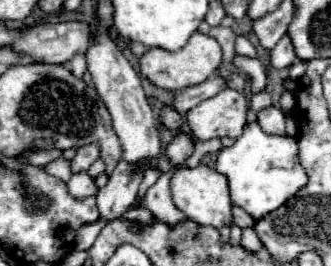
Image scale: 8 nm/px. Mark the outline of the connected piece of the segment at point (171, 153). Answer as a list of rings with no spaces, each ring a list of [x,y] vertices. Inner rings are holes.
[[[178,132],[172,138],[172,142],[168,144],[168,148],[166,148],[166,156],[170,158],[170,162],[174,166],[178,166],[186,158],[190,158],[192,152],[194,152],[194,138],[190,134],[186,134],[186,132]]]

